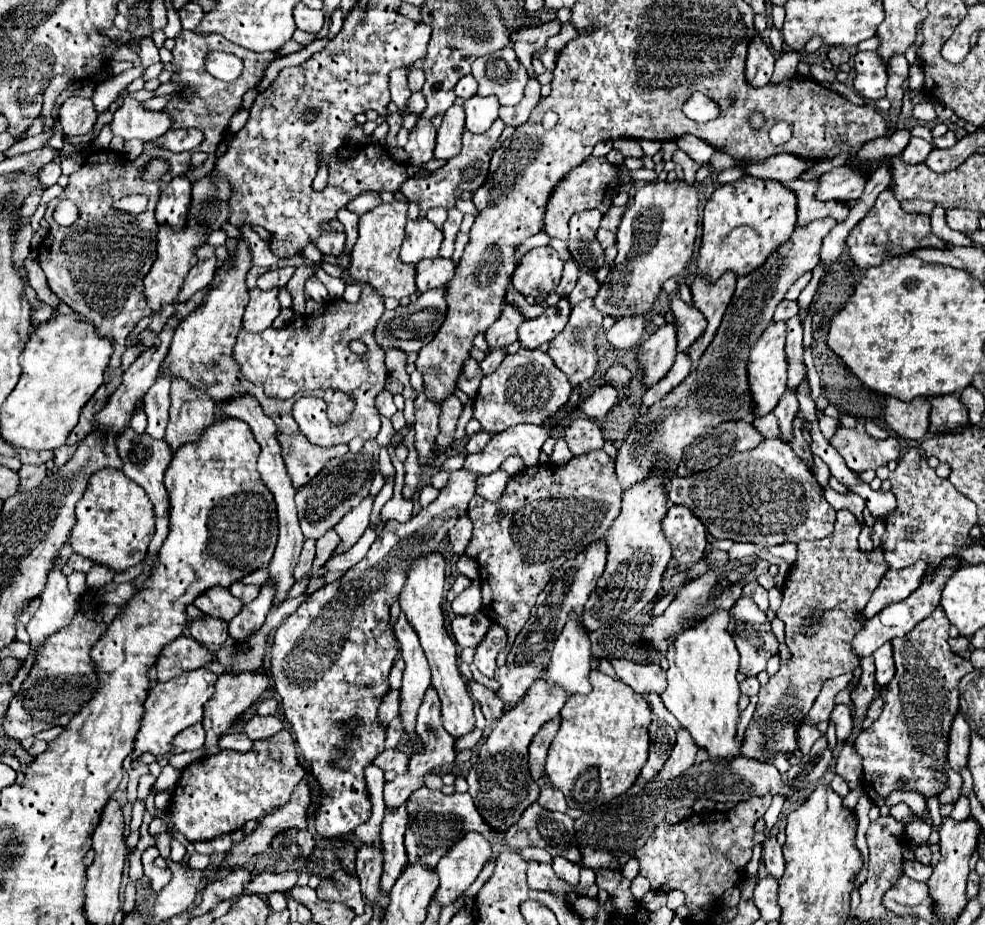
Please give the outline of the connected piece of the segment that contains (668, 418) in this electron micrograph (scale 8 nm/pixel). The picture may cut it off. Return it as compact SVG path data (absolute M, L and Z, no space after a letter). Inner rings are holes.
M827 217L813 221L803 229L797 227L791 239L781 249L777 249L767 259L767 263L761 265L761 269L755 269L753 273L737 279L737 289L725 311L723 323L713 343L703 353L699 367L689 373L679 387L671 389L671 393L657 401L647 411L647 415L637 417L627 439L617 449L617 477L625 489L627 485L635 485L635 481L641 481L641 477L649 473L649 469L653 467L653 459L659 451L663 451L665 475L671 477L673 469L677 467L677 457L681 457L681 449L685 449L685 445L689 445L695 437L705 435L709 429L713 429L713 425L719 425L721 421L753 421L753 405L749 401L749 385L745 373L747 355L753 343L771 323L775 307L785 297L787 289L807 269L813 269L819 263L821 241L835 225L837 221Z

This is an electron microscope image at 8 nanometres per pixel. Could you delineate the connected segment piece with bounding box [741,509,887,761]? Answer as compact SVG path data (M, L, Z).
M841 509L837 511L835 531L831 535L819 541L797 543L797 561L789 567L781 591L783 603L777 611L777 617L785 623L785 643L791 659L781 663L779 671L757 693L757 709L743 737L743 757L767 761L767 755L791 755L799 751L797 729L807 719L823 681L853 673L859 665L851 653L851 641L861 627L857 613L867 605L873 589L887 571L879 547L871 553L859 549L859 531L857 517Z

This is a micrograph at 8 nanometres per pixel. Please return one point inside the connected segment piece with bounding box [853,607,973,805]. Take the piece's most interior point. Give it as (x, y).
(911, 734)

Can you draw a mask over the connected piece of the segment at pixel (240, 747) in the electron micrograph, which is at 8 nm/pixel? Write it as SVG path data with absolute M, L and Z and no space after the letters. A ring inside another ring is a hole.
M229 733L227 737L221 739L221 747L245 753L245 751L253 749L253 741L249 737L245 737L245 733Z

